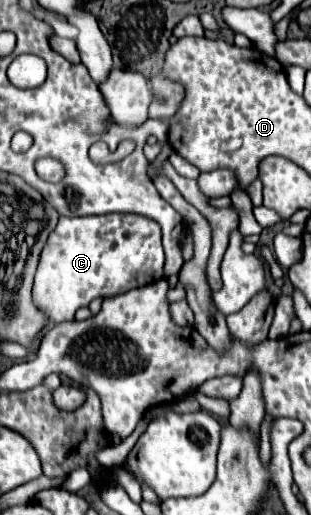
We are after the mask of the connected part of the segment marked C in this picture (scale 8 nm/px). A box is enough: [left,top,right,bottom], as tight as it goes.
[33,212,165,328]

